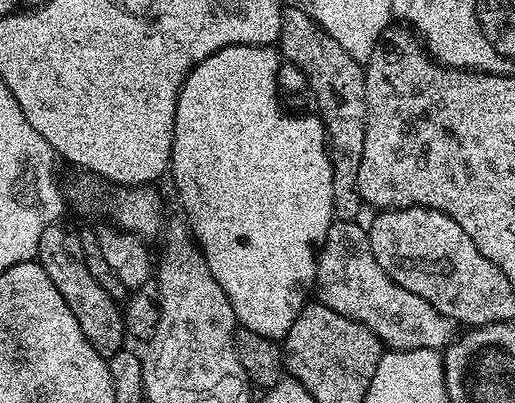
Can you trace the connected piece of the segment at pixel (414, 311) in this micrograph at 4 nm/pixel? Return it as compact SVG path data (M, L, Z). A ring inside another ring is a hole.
M332 220L319 248L315 263L318 304L329 307L357 323L365 323L388 350L446 350L456 340L456 322L443 317L421 295L413 295L398 285L373 259L367 229L355 221Z

